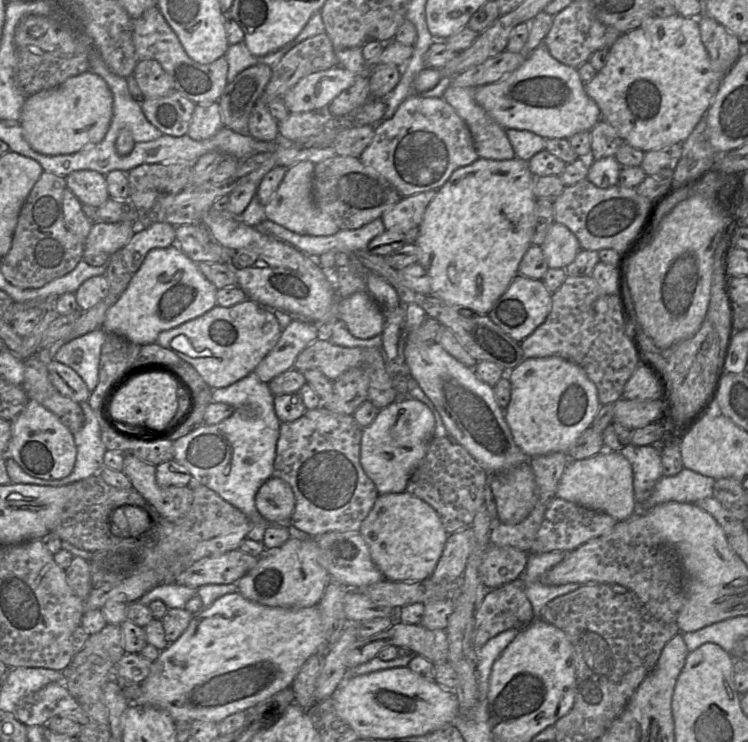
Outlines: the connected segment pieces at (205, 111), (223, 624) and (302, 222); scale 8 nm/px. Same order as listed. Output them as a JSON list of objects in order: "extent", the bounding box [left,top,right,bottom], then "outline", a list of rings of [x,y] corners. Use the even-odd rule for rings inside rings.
[{"extent":[187,102,223,141],"outline":[[[218,102],[196,104],[187,134],[191,139],[201,141],[211,138],[223,127],[221,107]]]},{"extent":[129,592,325,723],"outline":[[[239,592],[225,594],[213,602],[211,606],[194,614],[183,634],[161,650],[159,656],[152,661],[148,676],[139,683],[139,693],[129,703],[157,707],[168,712],[174,721],[207,720],[219,723],[227,716],[248,708],[268,699],[277,692],[290,687],[305,661],[313,654],[325,650],[325,633],[318,605],[303,608],[283,608],[265,606],[243,597]]]},{"extent":[264,161,340,236],"outline":[[[300,161],[287,169],[276,192],[264,206],[267,220],[301,235],[330,236],[340,230],[335,221],[328,214],[322,212],[313,201],[312,179],[314,168],[314,163]]]}]

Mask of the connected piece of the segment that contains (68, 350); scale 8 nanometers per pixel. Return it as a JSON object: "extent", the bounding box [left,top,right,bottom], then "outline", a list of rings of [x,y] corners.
{"extent":[54,328,106,392],"outline":[[[102,328],[71,339],[55,354],[54,359],[76,371],[92,392],[99,378],[99,362],[106,332]]]}

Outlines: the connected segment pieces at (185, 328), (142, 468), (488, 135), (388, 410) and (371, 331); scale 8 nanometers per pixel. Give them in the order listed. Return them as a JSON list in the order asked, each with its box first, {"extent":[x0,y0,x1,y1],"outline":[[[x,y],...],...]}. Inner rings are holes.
[{"extent":[156,298,281,389],"outline":[[[247,298],[245,301],[238,303],[231,307],[222,307],[222,306],[216,305],[211,310],[207,311],[205,314],[197,318],[186,321],[182,323],[181,325],[174,327],[172,329],[162,331],[161,333],[159,333],[156,339],[156,343],[166,349],[173,351],[182,360],[189,363],[198,372],[198,374],[203,378],[203,380],[208,384],[208,386],[210,386],[212,389],[217,389],[217,388],[227,387],[237,382],[238,380],[246,377],[250,373],[252,373],[255,370],[255,368],[258,366],[258,364],[262,361],[262,359],[274,348],[274,346],[276,345],[276,343],[278,342],[280,338],[280,334],[281,334],[281,329],[274,314],[270,312],[269,310],[263,308],[261,305],[258,305],[257,302],[254,302],[250,298]],[[179,335],[184,335],[190,340],[192,347],[193,347],[193,350],[190,353],[185,354],[171,347],[172,340]]]},{"extent":[122,453,193,521],"outline":[[[125,453],[122,472],[129,478],[132,487],[153,507],[153,516],[177,521],[190,511],[193,502],[191,486],[159,486],[156,466],[130,453]]]},{"extent":[442,85,515,160],"outline":[[[450,85],[442,97],[467,124],[479,157],[491,160],[515,158],[506,130],[476,102],[476,88]]]},{"extent":[360,398,435,495],"outline":[[[398,398],[379,410],[373,422],[362,429],[360,463],[379,495],[402,493],[434,438],[435,419],[430,409],[412,398]]]},{"extent":[338,290,384,339],"outline":[[[367,290],[338,299],[338,320],[359,339],[380,335],[384,328],[384,313]]]}]

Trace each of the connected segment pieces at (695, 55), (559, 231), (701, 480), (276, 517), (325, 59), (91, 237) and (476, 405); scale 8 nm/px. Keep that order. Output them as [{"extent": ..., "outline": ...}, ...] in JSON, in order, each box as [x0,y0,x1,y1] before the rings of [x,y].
[{"extent":[585,14,727,152],"outline":[[[680,14],[647,18],[636,29],[621,34],[609,48],[605,66],[585,84],[587,95],[598,105],[602,119],[612,125],[624,142],[643,152],[682,144],[707,113],[727,73],[715,71],[701,40],[698,19]]]},{"extent":[540,222,582,269],"outline":[[[554,222],[540,245],[549,268],[565,269],[582,249],[577,237],[565,225]]]},{"extent":[638,468,714,511],"outline":[[[683,468],[674,476],[662,476],[638,510],[647,511],[670,501],[695,504],[701,499],[713,496],[714,482],[714,478]]]},{"extent":[255,476,295,524],"outline":[[[271,476],[258,489],[255,505],[269,524],[288,523],[295,508],[295,496],[287,482]]]},{"extent":[261,33,338,105],"outline":[[[326,33],[308,38],[289,50],[272,68],[272,77],[261,97],[265,105],[284,94],[309,74],[338,65],[331,40]]]},{"extent":[84,221,137,255],"outline":[[[133,221],[94,222],[85,239],[84,254],[107,253],[111,255],[120,251],[131,239],[137,227]]]},{"extent":[404,341,529,475],"outline":[[[406,341],[404,355],[411,377],[437,409],[447,431],[489,475],[529,462],[528,456],[513,440],[504,409],[496,401],[493,387],[482,382],[473,369],[460,363],[438,343]]]}]

